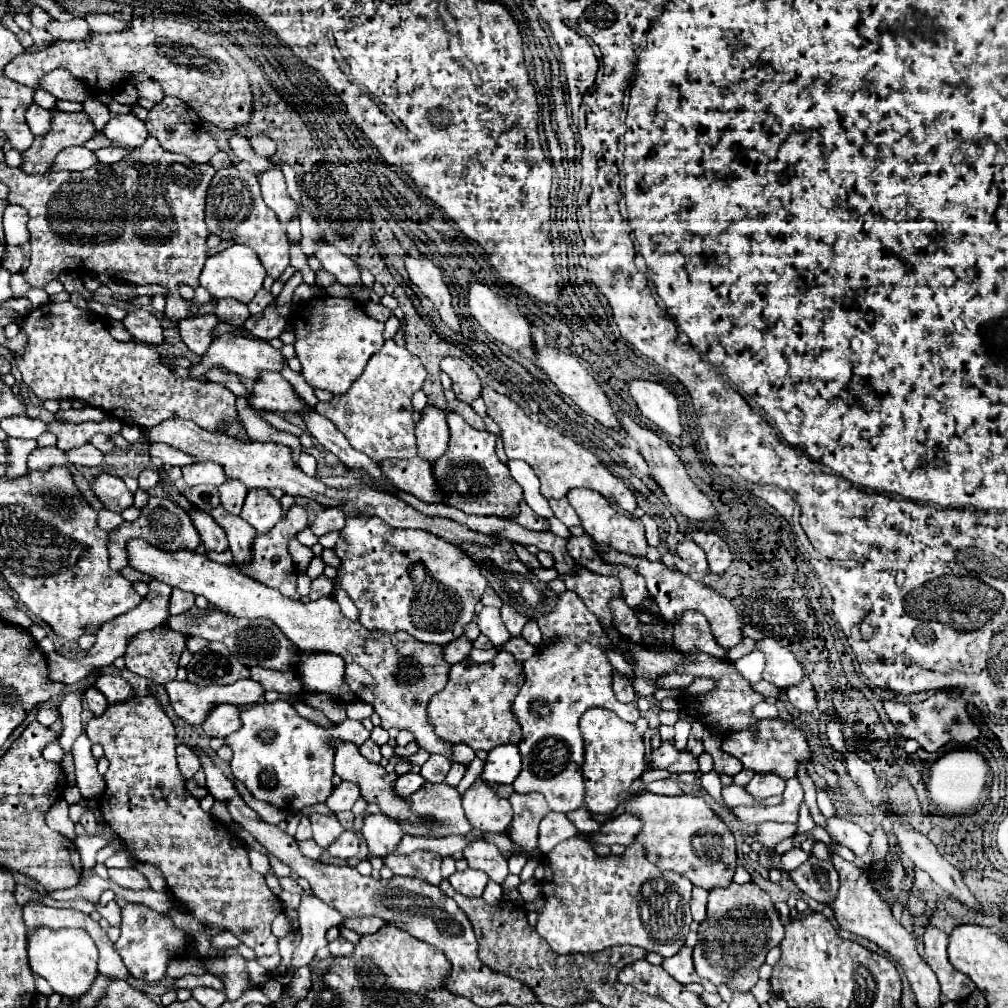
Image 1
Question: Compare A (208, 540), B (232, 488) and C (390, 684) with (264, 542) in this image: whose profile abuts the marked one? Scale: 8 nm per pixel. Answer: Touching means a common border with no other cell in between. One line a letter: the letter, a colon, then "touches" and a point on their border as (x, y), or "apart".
A: apart
B: apart
C: touches (266, 585)

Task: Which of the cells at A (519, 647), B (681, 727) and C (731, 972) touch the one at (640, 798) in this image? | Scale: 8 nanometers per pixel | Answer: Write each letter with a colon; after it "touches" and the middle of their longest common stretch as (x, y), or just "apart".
A: apart
B: apart
C: touches (720, 886)

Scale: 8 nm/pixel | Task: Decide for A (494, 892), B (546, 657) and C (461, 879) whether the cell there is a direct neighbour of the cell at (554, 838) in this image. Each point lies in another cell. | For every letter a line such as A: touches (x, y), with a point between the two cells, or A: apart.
A: apart
B: touches (558, 812)
C: apart

